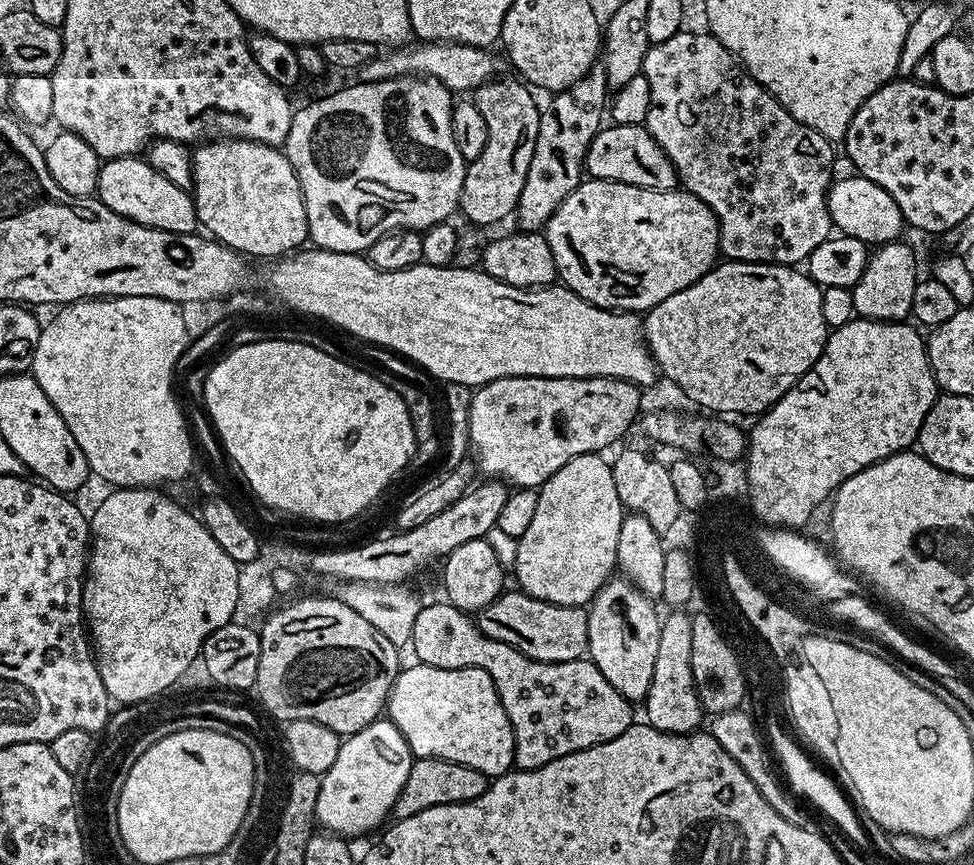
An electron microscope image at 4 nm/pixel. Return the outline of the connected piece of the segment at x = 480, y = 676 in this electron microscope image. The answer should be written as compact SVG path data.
M419 662L401 667L388 695L386 716L402 730L413 757L458 762L489 778L513 771L514 730L486 670L446 670Z

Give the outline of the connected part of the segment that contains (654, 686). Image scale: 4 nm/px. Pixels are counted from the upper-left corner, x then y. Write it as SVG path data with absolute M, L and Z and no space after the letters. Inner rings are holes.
M672 610L660 621L658 655L654 661L654 678L650 678L648 697L642 702L647 723L663 732L687 734L701 727L700 719L706 716L700 705L694 682L694 670L690 670L690 645L692 639L692 616L684 610Z

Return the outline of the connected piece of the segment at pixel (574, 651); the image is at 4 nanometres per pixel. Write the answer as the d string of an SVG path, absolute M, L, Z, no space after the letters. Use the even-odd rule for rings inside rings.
M505 590L498 598L494 598L494 602L490 602L490 606L475 613L474 619L482 634L498 642L506 642L506 646L514 646L514 650L538 662L570 662L581 659L588 650L588 608L584 606L558 606L554 602L539 600L519 590Z

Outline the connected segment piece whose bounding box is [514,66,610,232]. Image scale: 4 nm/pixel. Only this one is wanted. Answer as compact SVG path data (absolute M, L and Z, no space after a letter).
M592 67L582 80L563 92L555 93L549 100L552 101L540 109L534 158L530 158L530 170L526 170L526 186L522 186L522 194L516 203L515 227L522 232L540 232L554 210L558 210L558 206L562 206L562 202L566 202L568 195L585 179L584 155L605 123L606 105L610 100L610 89L605 83L603 67Z

